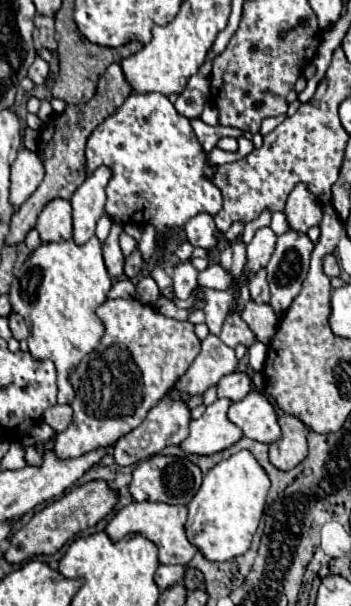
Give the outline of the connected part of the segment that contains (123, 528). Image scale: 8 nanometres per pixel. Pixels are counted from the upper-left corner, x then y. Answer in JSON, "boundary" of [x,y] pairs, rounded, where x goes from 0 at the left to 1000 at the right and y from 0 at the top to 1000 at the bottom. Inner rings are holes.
{"boundary":[[[368,830],[345,843],[322,850],[311,860],[299,880],[311,889],[345,893],[368,880],[402,880],[413,889],[447,899],[453,906],[453,929],[464,932],[533,932],[544,919],[561,913],[550,899],[527,886],[527,856],[533,856],[533,837],[527,833],[459,833],[459,830]]]}

